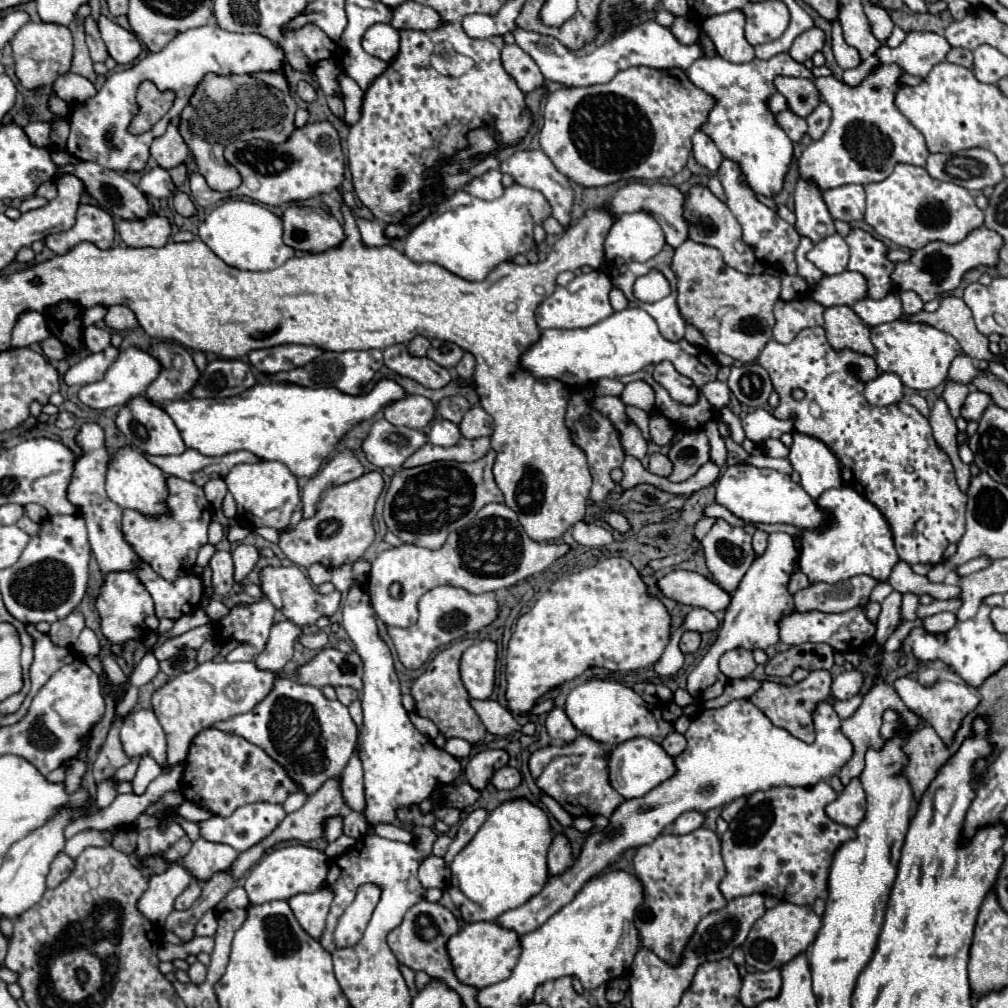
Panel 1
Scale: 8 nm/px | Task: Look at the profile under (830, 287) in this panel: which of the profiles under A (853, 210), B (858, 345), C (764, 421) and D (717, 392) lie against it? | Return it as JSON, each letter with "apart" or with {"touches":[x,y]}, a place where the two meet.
{"A":"apart","B":{"touches":[839,305]},"C":"apart","D":"apart"}

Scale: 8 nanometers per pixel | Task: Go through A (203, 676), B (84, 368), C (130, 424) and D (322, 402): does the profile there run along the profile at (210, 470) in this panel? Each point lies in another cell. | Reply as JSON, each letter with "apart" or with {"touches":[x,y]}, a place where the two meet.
{"A":"apart","B":"apart","C":{"touches":[166,454]},"D":{"touches":[227,453]}}

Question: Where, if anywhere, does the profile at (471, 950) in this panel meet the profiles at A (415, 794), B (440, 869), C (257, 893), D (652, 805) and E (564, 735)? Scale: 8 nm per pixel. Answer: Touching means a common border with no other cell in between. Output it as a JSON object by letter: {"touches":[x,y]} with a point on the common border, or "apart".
{"A":"apart","B":"apart","C":"apart","D":{"touches":[507,927]},"E":"apart"}

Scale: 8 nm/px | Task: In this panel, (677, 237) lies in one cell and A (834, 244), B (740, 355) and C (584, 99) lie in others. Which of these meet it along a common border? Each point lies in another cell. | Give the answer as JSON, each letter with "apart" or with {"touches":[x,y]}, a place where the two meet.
{"A":"apart","B":{"touches":[682,242]},"C":{"touches":[653,180]}}

